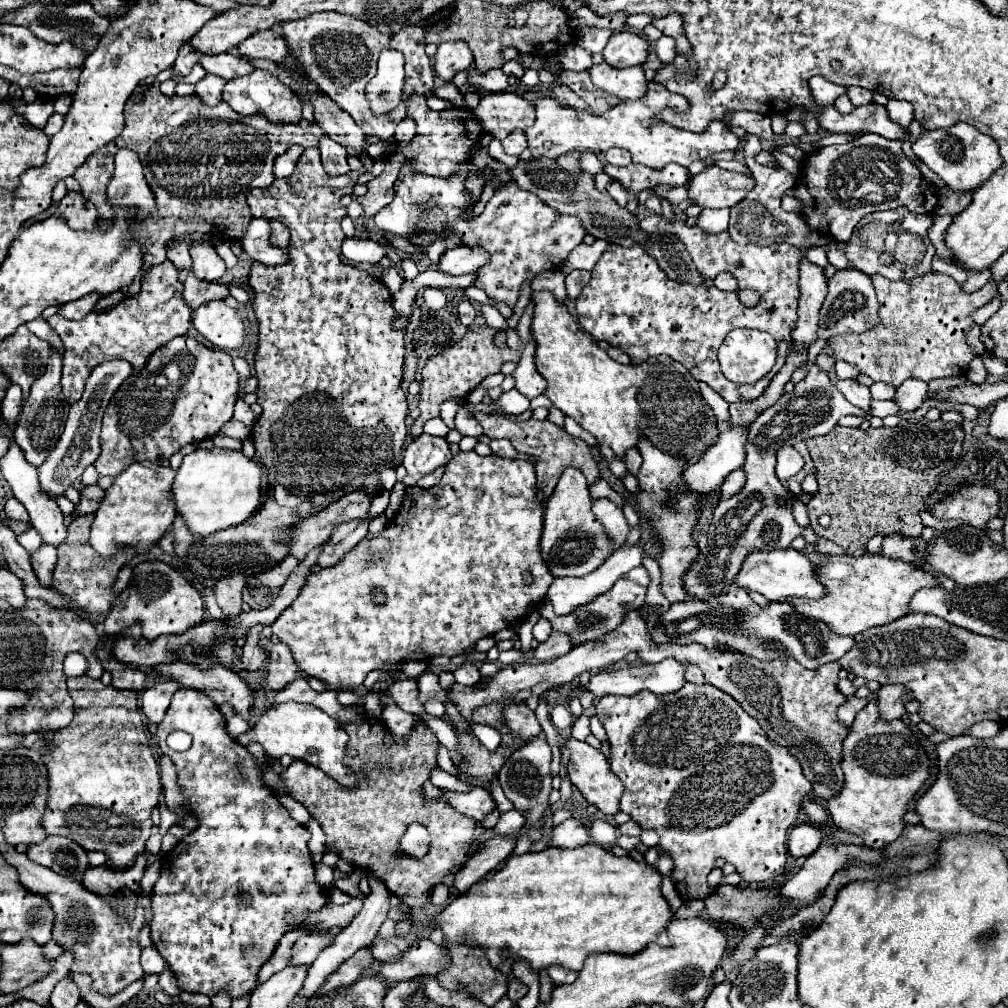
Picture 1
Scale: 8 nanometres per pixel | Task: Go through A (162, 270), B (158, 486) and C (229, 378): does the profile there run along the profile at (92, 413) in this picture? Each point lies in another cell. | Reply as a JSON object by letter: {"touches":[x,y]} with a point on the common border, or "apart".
{"A":{"touches":[98,365]},"B":"apart","C":{"touches":[103,414]}}

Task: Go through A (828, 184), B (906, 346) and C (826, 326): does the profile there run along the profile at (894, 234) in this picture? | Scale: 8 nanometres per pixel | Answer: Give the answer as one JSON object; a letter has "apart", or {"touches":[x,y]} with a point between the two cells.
{"A":{"touches":[911,211]},"B":{"touches":[900,279]},"C":{"touches":[860,271]}}

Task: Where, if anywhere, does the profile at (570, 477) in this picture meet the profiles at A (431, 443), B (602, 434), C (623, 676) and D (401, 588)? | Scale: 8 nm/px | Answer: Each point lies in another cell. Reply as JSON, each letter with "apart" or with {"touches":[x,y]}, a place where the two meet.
{"A":"apart","B":"apart","C":"apart","D":{"touches":[539,543]}}

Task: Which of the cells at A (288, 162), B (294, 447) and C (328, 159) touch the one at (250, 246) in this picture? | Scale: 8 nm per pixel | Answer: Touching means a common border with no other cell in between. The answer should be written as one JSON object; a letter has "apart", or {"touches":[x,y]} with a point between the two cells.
{"A":"apart","B":{"touches":[274,265]},"C":"apart"}

